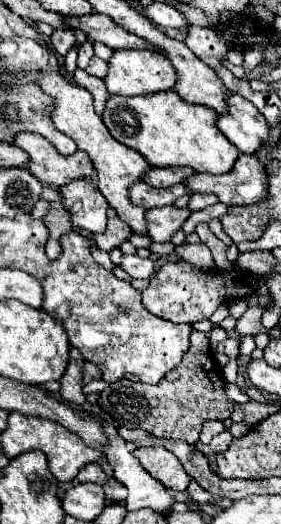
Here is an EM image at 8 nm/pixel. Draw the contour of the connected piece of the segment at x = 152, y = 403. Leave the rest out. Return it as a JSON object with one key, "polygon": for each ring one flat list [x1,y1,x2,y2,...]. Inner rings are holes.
{"polygon":[[196,330,190,334,190,348,182,362,170,374,166,374,162,382,150,386,122,378,100,392,98,404,126,428,142,428,158,438,174,438,188,444,198,442,202,424,206,420,228,420,232,408,236,406,236,402,232,402,224,392,224,374,212,358,208,336],[212,372,214,382,210,380]]}

